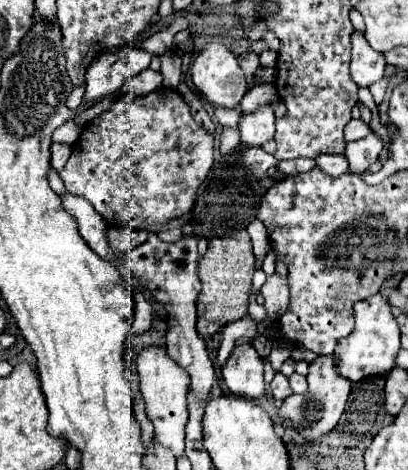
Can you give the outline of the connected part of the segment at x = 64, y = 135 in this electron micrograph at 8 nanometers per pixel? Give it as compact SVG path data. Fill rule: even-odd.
M67 121L67 123L63 123L63 127L59 127L59 129L55 131L53 143L67 143L67 145L73 145L73 143L79 139L81 129L83 129L81 125L75 125L73 121Z

